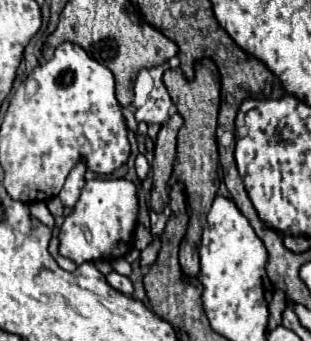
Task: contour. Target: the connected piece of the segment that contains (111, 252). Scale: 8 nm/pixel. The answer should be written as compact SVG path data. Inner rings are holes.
M91 179L85 183L79 201L65 217L59 233L59 253L77 265L97 259L119 259L133 247L133 229L137 221L137 189L127 179Z

